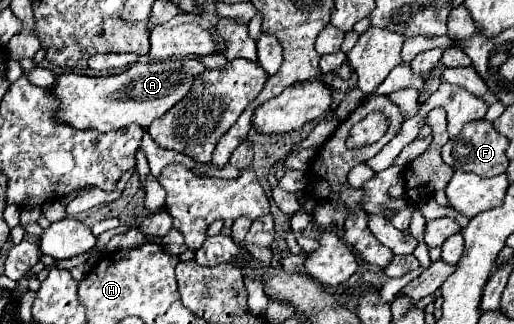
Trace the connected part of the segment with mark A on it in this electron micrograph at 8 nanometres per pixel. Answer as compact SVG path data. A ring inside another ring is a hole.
M168 58L160 62L134 64L132 68L112 76L84 76L74 72L58 74L58 84L52 92L60 98L58 120L72 124L74 128L94 128L98 132L110 132L128 124L150 126L154 118L162 118L174 104L188 96L196 76L206 66L196 58Z

